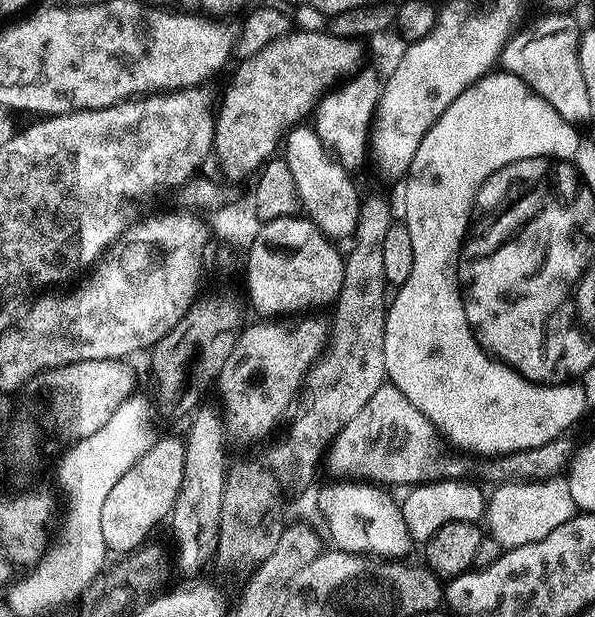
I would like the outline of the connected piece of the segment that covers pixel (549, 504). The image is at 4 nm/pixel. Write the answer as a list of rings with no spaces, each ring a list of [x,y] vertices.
[[[550,480],[538,484],[501,484],[487,498],[488,533],[503,548],[523,546],[543,540],[567,520],[578,513],[575,500],[571,500],[568,481]]]

